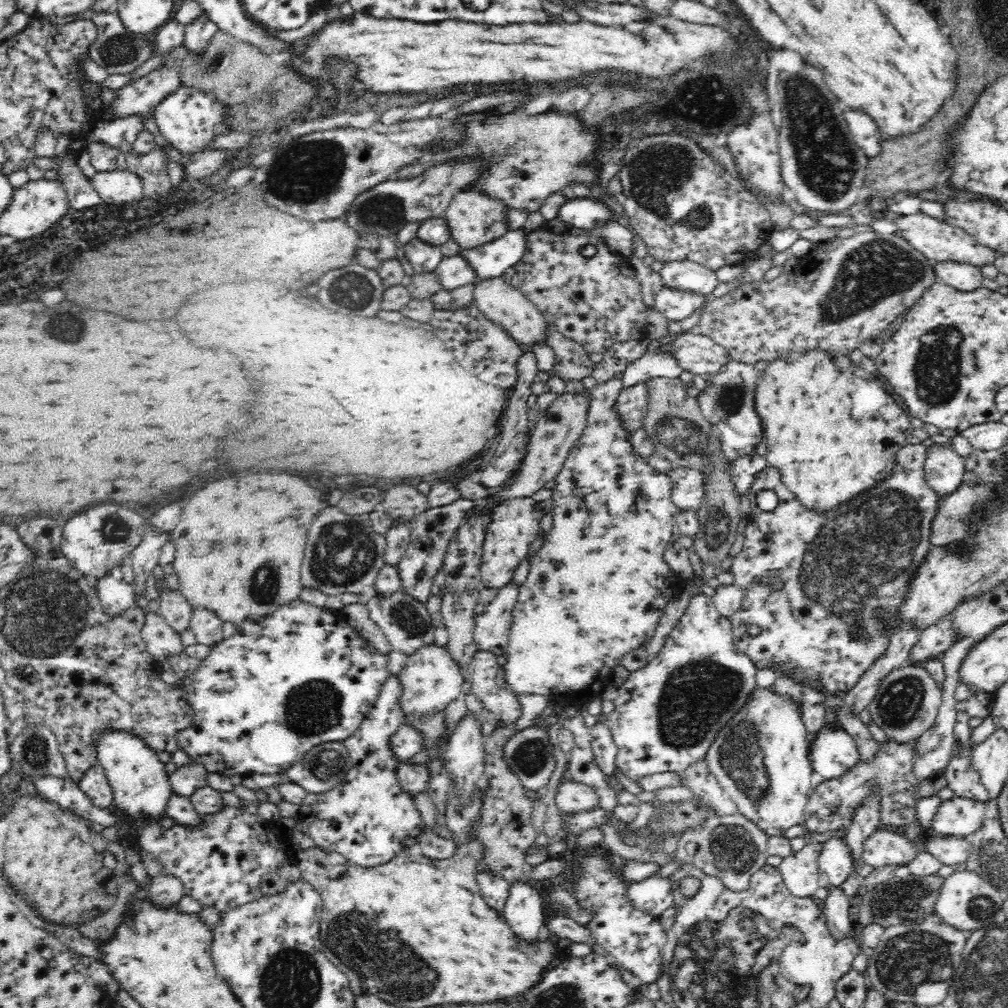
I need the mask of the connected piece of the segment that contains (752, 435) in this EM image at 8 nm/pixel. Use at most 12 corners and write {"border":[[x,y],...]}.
{"border":[[732,359],[697,396],[730,464],[754,454],[754,365]]}

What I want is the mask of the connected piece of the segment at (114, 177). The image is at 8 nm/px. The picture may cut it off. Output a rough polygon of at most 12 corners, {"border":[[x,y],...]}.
{"border":[[128,170],[97,172],[92,187],[106,204],[144,198],[144,184]]}

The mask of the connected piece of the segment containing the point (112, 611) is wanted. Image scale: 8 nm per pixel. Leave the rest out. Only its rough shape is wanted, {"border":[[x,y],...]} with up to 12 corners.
{"border":[[109,574],[97,595],[110,617],[136,606],[132,585]]}

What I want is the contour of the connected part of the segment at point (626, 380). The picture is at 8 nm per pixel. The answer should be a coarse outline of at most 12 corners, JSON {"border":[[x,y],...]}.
{"border":[[644,353],[620,374],[622,388],[651,378],[679,378],[668,353]]}

